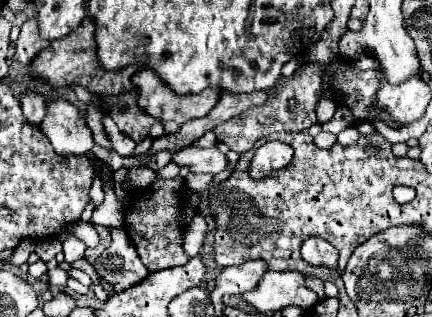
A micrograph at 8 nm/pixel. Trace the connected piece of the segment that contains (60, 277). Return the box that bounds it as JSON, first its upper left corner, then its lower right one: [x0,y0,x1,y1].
[48,268,69,287]

